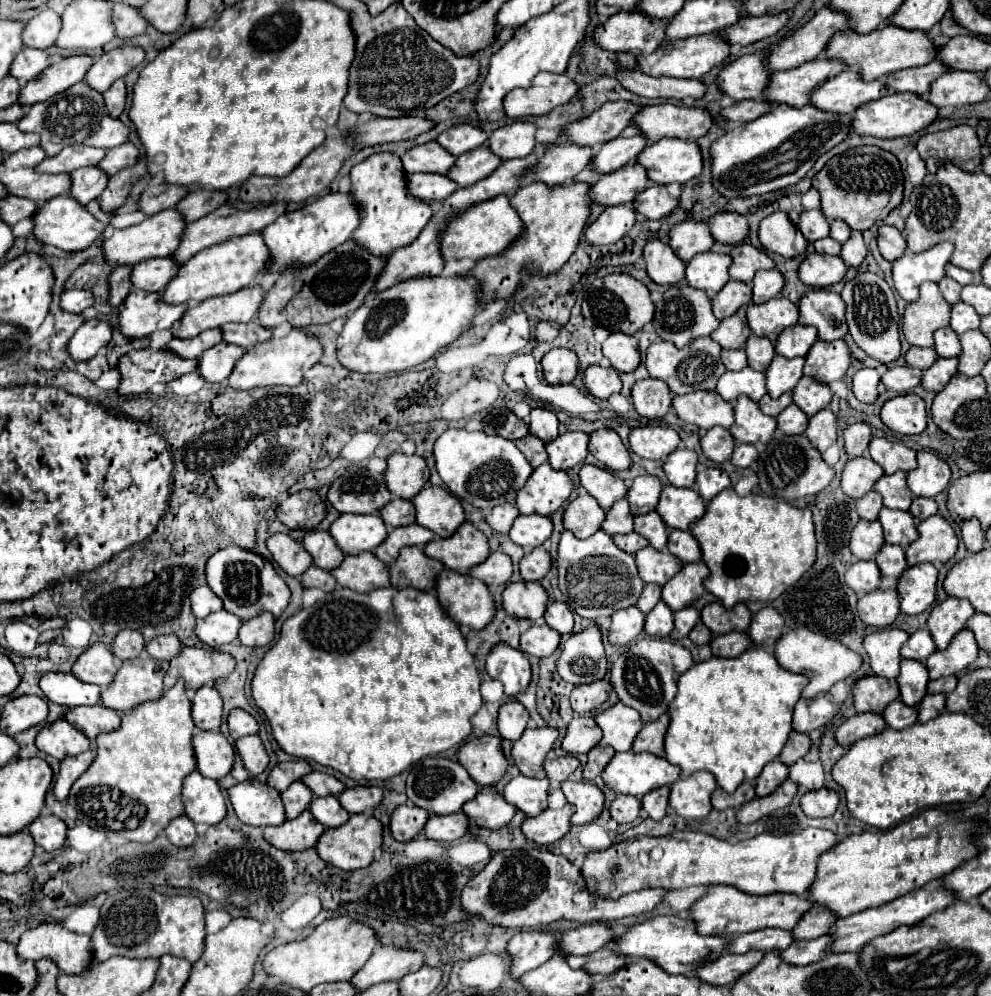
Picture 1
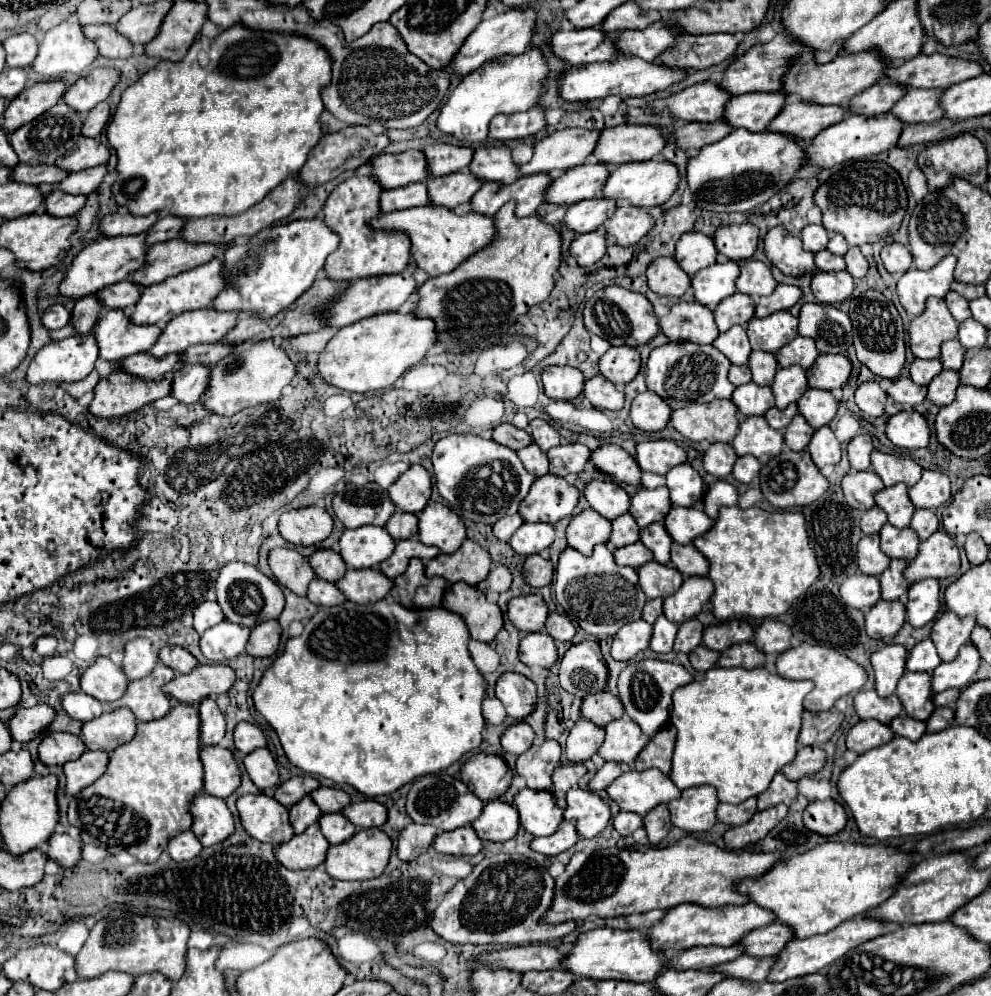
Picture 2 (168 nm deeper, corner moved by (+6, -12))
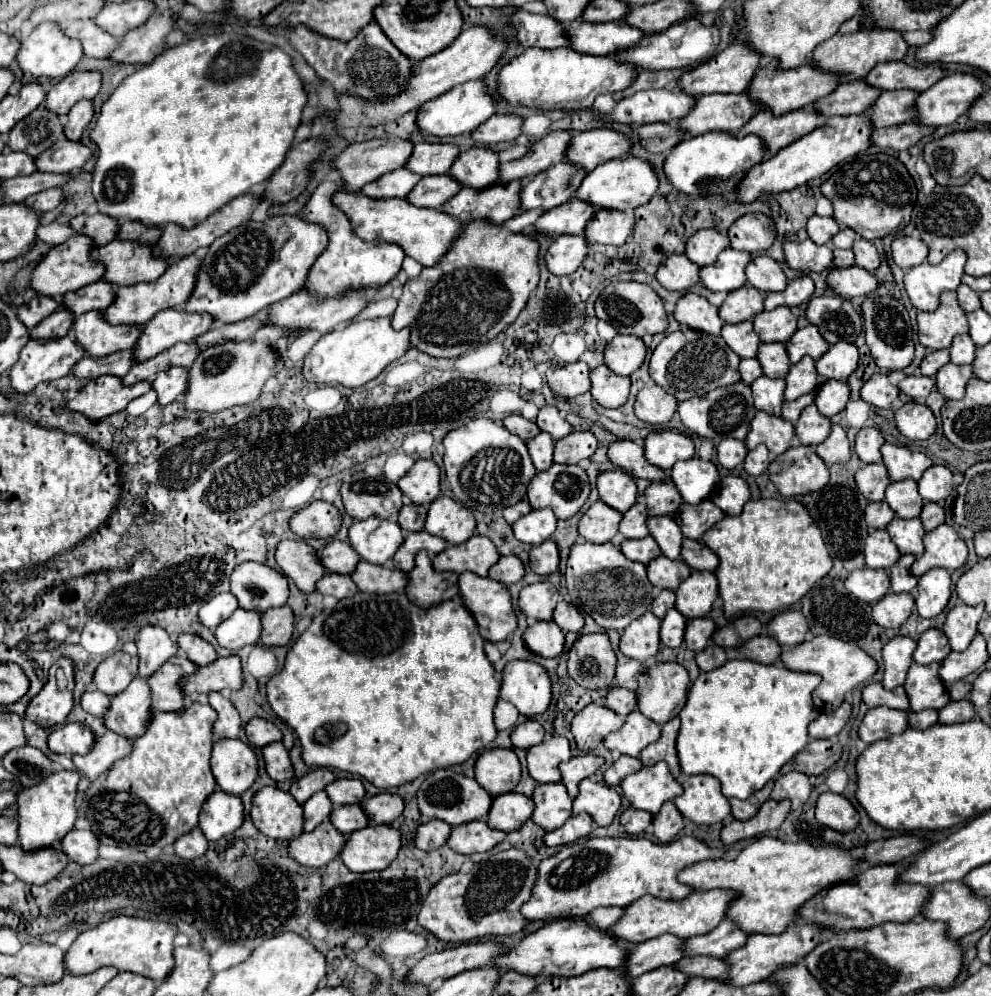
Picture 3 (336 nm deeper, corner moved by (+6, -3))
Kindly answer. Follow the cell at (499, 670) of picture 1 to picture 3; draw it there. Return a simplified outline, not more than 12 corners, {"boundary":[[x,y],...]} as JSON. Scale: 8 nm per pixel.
{"boundary":[[510,661],[500,699],[520,715],[542,715],[550,679],[532,661]]}

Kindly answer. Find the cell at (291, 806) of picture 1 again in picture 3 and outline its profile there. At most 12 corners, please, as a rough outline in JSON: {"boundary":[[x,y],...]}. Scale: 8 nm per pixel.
{"boundary":[[324,791],[304,807],[304,831],[312,831],[332,811]]}

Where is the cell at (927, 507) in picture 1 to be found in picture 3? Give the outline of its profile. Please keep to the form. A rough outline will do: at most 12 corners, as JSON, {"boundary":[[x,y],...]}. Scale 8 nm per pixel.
{"boundary":[[924,503],[920,519],[924,529],[942,525],[944,509],[938,503]]}

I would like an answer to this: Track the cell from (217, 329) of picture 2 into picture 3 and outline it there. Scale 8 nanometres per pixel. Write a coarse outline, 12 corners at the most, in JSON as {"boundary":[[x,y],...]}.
{"boundary":[[166,309],[144,325],[138,361],[214,327],[208,313]]}

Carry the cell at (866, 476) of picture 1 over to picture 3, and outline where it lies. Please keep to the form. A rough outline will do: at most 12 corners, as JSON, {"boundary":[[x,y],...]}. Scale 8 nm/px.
{"boundary":[[884,463],[862,465],[854,475],[868,501],[882,501],[890,483]]}

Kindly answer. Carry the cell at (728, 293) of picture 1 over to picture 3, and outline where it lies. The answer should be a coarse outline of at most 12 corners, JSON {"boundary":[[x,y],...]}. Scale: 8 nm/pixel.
{"boundary":[[754,287],[728,293],[720,307],[724,323],[740,323],[760,313],[764,293]]}

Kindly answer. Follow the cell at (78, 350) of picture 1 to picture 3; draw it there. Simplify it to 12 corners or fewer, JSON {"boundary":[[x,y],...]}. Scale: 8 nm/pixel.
{"boundary":[[72,335],[30,339],[10,369],[28,393],[68,375],[86,349]]}

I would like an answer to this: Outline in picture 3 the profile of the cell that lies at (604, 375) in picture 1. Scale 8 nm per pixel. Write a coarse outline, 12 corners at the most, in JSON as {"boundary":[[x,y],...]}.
{"boundary":[[606,365],[590,373],[590,393],[602,407],[628,401],[630,379]]}

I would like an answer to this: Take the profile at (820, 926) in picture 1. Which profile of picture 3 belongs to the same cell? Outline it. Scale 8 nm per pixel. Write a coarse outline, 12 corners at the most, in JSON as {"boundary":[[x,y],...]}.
{"boundary":[[732,919],[686,939],[690,955],[724,957],[752,933]]}

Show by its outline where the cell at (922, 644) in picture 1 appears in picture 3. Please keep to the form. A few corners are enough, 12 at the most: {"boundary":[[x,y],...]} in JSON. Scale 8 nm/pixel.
{"boundary":[[940,629],[922,633],[914,651],[920,665],[940,663],[952,649]]}

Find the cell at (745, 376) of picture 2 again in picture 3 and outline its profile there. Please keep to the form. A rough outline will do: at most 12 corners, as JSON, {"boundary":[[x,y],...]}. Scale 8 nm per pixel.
{"boundary":[[742,359],[738,369],[748,385],[762,375],[758,359]]}

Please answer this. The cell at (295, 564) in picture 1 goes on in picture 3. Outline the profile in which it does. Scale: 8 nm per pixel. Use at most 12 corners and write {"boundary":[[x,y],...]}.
{"boundary":[[280,541],[276,561],[304,593],[324,567],[306,541]]}

